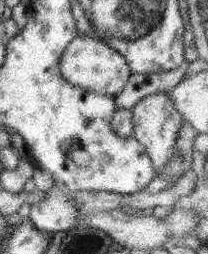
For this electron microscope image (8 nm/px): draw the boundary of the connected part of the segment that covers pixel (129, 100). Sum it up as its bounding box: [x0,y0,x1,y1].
[115,66,186,109]

